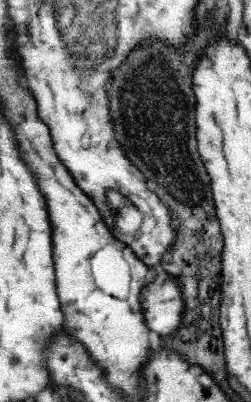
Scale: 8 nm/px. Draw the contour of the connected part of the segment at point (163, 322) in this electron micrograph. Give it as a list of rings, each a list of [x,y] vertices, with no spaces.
[[[168,280],[163,284],[148,284],[143,288],[144,320],[158,338],[170,335],[184,319],[184,292],[179,283]]]

